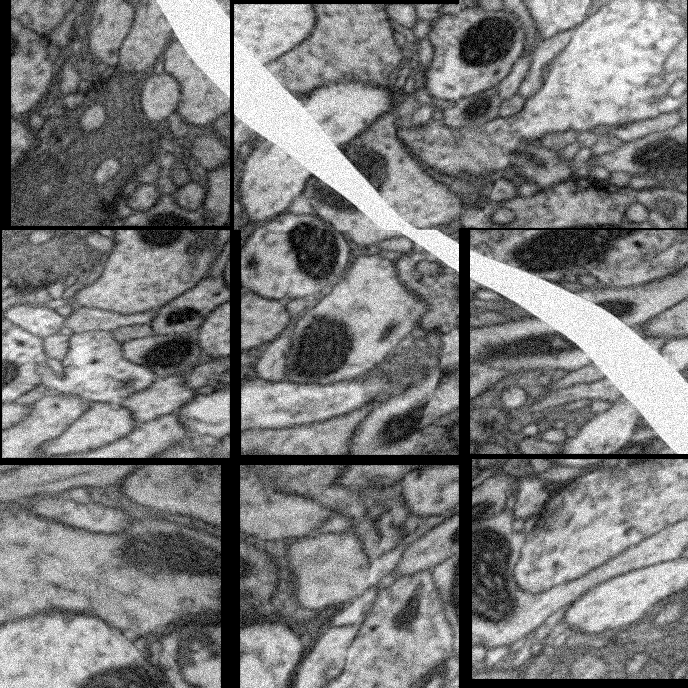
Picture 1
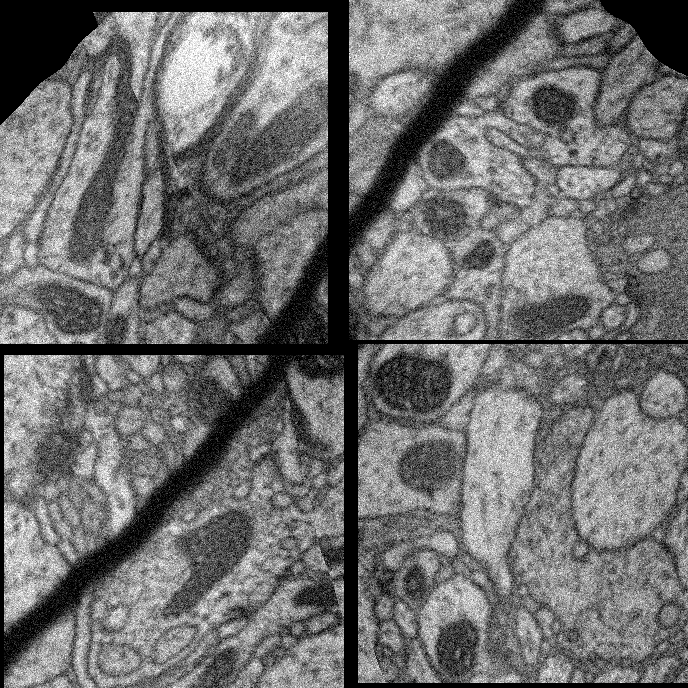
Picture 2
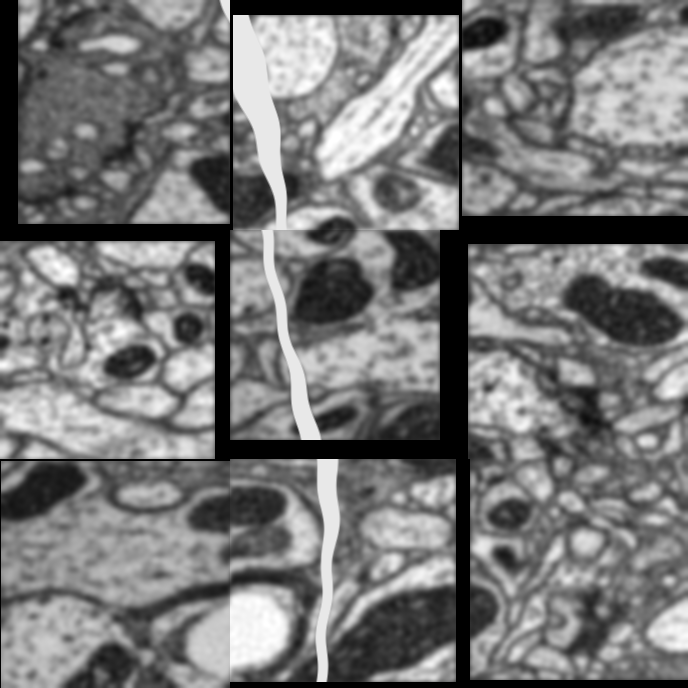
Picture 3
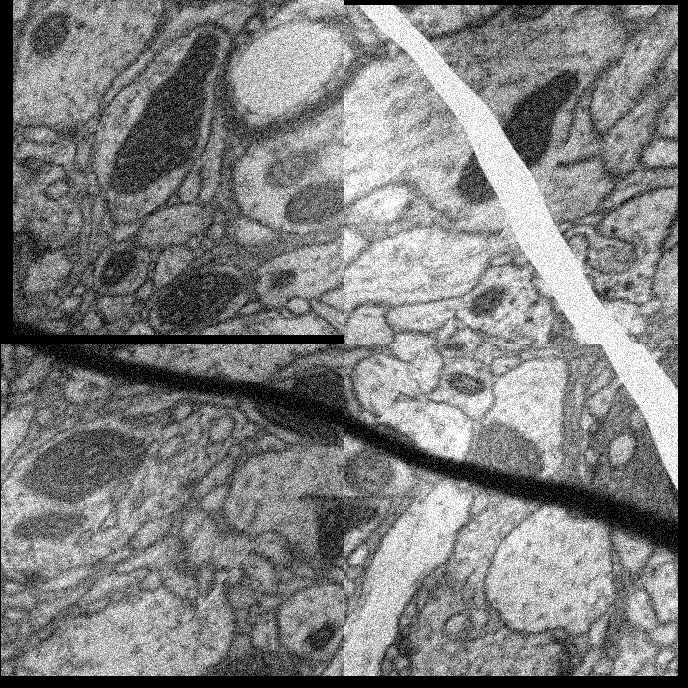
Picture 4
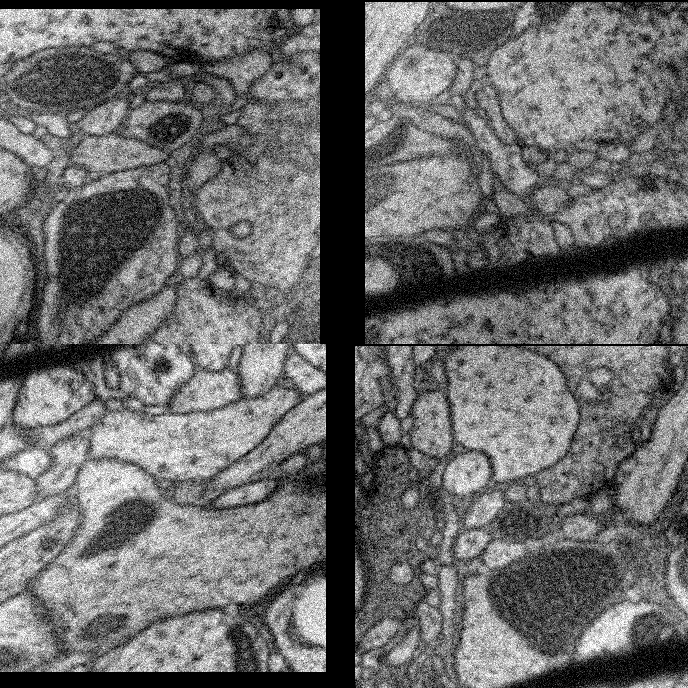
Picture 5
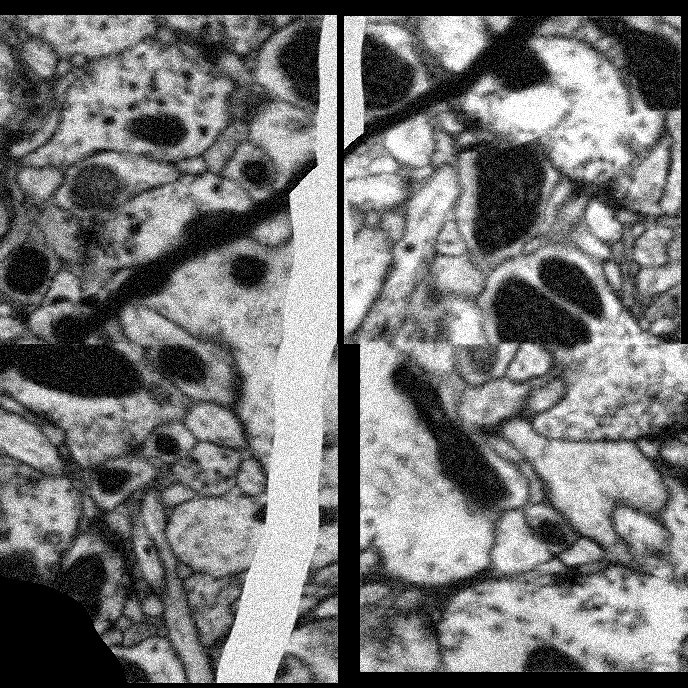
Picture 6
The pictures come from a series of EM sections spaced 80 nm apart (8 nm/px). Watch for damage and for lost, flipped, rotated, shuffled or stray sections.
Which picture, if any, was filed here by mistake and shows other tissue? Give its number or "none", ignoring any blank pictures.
6

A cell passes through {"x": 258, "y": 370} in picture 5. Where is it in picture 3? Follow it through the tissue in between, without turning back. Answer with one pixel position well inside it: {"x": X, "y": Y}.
{"x": 205, "y": 407}

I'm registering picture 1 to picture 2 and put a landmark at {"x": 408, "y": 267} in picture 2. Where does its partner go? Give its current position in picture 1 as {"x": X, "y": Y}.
{"x": 246, "y": 334}

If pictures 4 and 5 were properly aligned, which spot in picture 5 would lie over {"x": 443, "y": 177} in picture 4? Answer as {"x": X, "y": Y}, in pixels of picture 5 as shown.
{"x": 175, "y": 513}

